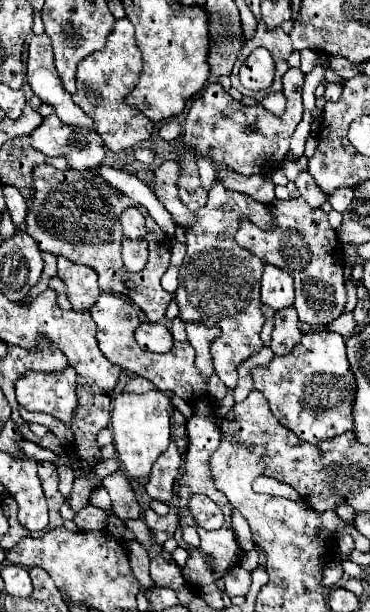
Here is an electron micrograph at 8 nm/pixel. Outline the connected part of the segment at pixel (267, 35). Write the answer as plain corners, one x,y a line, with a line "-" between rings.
259,22
255,36
251,38
251,42
247,42
247,44
245,44
245,48
241,50
239,60
235,62
231,72
232,87
237,88
243,96
252,96
252,91
241,86
238,76
239,69
249,55
249,52
251,52
253,48
257,48
257,46
267,48
267,50
273,54
273,58
275,58
275,66
277,66
275,86
277,86
277,88
273,88
273,90
281,92
281,88
283,88
283,84
281,84
281,76
283,76
283,74
285,74
285,70
289,68
289,64
287,64
287,56
293,52
289,36
287,36
283,30
277,30
277,28
275,28
275,30
267,30
267,28
263,26
263,22

